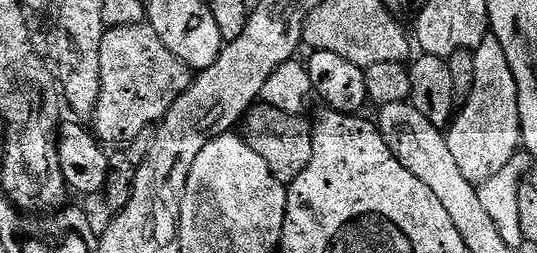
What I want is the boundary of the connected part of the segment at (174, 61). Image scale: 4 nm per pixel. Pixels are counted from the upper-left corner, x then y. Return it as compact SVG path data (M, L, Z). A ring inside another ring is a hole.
M151 25L107 29L101 39L101 95L93 118L95 136L107 147L134 141L141 131L158 126L192 80L193 70L169 51Z

